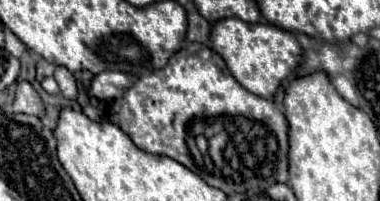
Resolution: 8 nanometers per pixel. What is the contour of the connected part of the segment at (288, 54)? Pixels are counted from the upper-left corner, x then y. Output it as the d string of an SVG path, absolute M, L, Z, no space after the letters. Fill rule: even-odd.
M236 17L216 21L212 25L212 43L214 51L226 61L226 67L232 71L234 79L250 93L264 99L274 97L280 83L288 79L302 63L302 47L296 35L270 23L244 23Z

